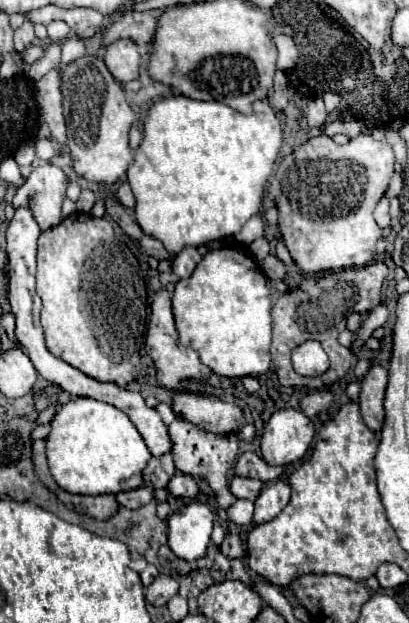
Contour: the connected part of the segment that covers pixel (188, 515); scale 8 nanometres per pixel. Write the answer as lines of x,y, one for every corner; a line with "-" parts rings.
190,503
168,517
168,545
186,561
200,559
206,553
212,535
214,513
204,503

